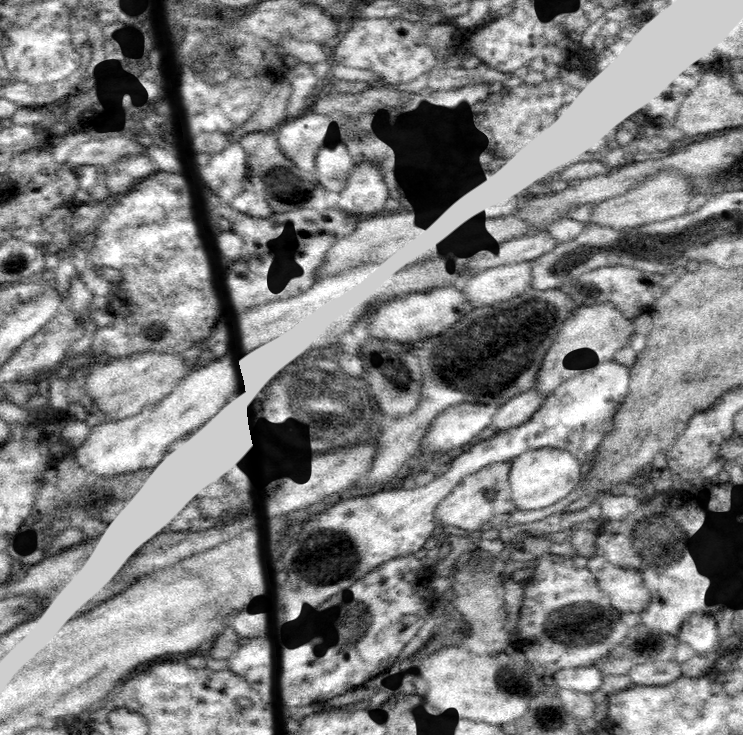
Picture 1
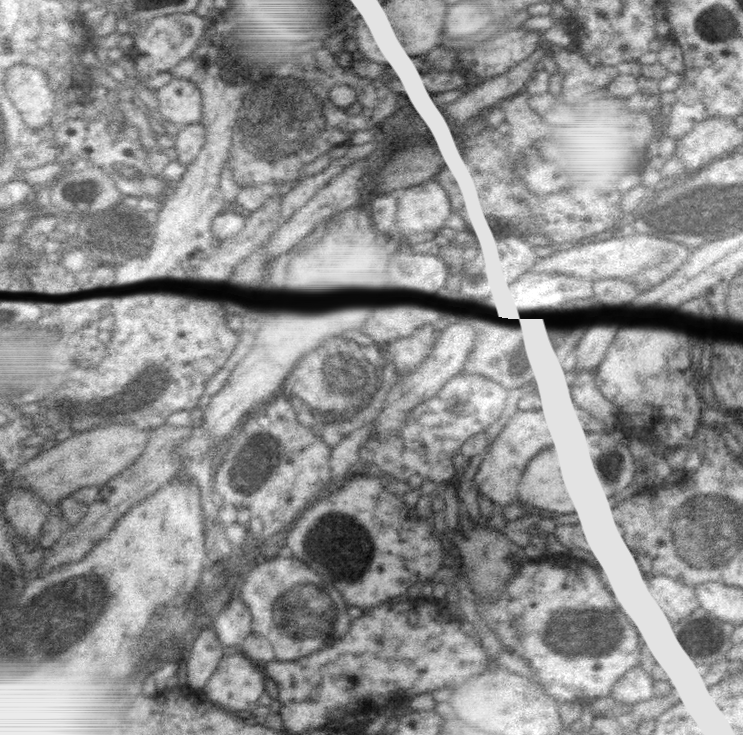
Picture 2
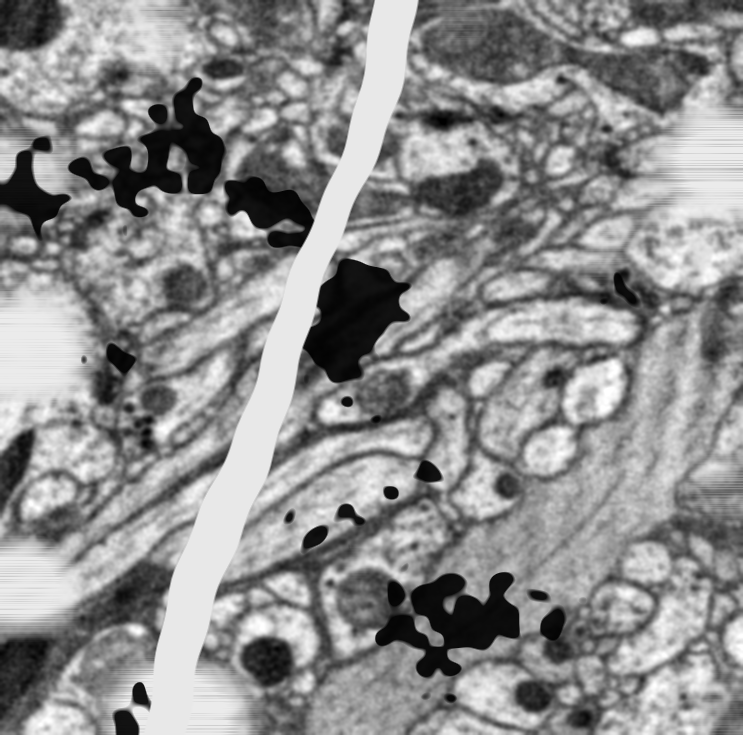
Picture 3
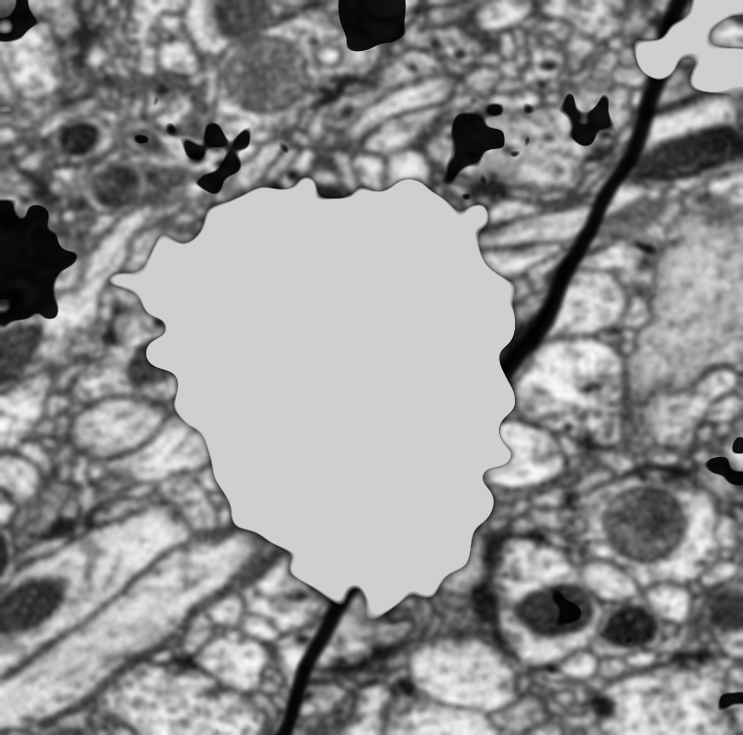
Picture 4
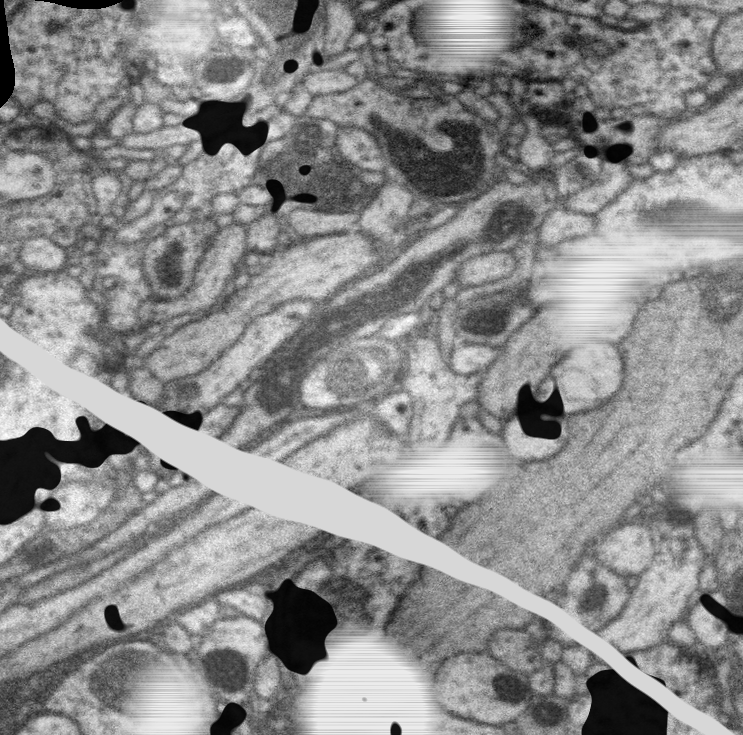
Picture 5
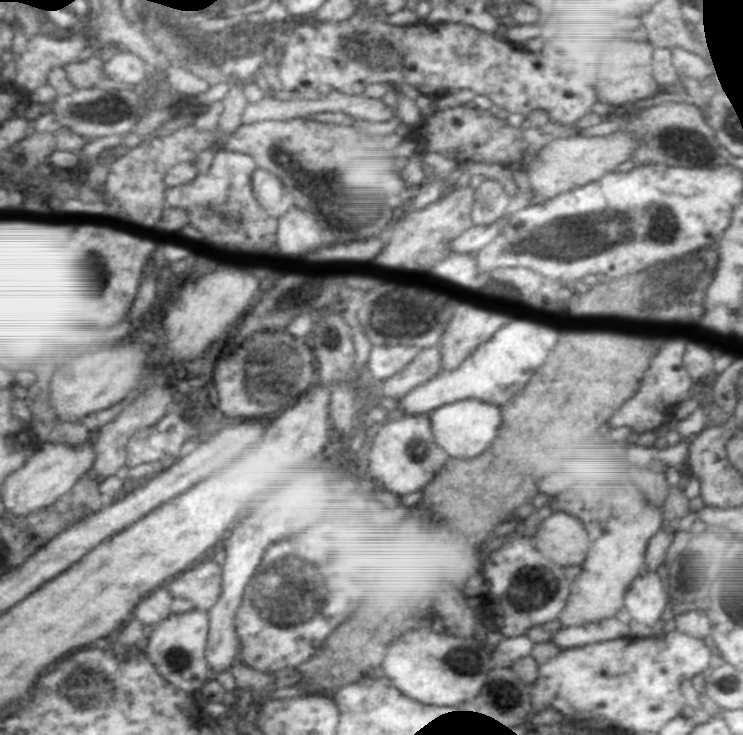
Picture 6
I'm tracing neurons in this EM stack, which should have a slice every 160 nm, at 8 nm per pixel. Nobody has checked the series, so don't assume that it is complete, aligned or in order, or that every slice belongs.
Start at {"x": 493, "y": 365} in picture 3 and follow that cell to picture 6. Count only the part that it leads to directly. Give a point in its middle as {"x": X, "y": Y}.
{"x": 384, "y": 361}

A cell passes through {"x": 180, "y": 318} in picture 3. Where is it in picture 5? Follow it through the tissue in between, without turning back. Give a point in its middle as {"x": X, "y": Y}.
{"x": 222, "y": 259}

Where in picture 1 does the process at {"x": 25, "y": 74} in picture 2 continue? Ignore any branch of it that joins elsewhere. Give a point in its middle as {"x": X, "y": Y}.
{"x": 37, "y": 49}

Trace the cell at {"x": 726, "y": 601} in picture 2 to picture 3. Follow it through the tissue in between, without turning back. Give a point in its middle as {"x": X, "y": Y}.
{"x": 740, "y": 638}

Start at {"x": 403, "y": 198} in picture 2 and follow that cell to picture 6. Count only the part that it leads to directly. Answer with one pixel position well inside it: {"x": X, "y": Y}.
{"x": 298, "y": 233}

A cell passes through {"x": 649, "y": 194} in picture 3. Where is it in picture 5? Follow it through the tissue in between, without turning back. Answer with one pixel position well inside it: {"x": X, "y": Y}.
{"x": 615, "y": 176}

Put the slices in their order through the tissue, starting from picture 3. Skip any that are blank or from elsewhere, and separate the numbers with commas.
3, 5, 6, 1, 4, 2

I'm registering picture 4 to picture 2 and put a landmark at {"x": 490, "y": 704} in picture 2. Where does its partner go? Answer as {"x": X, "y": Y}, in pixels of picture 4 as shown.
{"x": 451, "y": 674}

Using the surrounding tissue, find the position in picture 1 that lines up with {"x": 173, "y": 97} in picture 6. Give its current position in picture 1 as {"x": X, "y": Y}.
{"x": 225, "y": 62}

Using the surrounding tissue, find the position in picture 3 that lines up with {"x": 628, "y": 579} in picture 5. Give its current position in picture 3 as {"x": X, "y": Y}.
{"x": 650, "y": 597}

